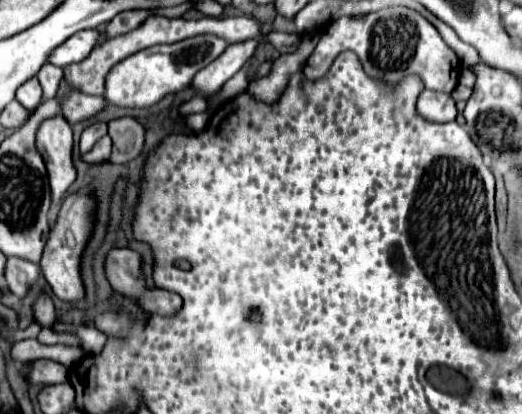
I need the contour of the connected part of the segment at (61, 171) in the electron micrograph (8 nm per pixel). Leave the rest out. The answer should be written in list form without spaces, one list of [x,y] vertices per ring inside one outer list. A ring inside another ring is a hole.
[[[60,115],[54,119],[48,119],[40,125],[36,135],[36,145],[44,157],[48,177],[50,177],[50,189],[52,189],[52,217],[56,217],[62,199],[68,191],[68,187],[76,181],[76,169],[72,163],[72,127],[68,121]]]

